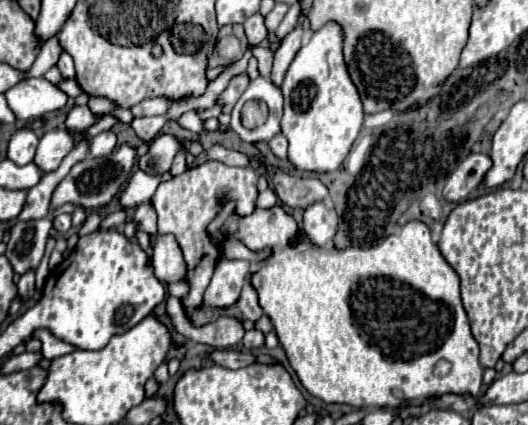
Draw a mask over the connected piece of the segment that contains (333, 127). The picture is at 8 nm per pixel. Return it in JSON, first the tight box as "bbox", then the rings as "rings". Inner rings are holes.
{"bbox":[282,21,364,171],"rings":[[[328,21],[302,45],[286,71],[282,95],[282,135],[288,139],[290,163],[302,171],[336,171],[346,159],[364,121],[360,93],[348,77],[348,65],[344,65],[344,29],[340,29],[340,23]]]}

